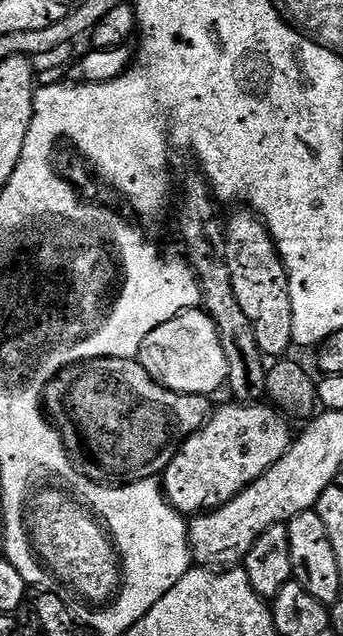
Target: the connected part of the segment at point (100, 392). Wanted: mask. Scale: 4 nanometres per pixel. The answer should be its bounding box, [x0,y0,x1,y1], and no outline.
[42,358,210,484]

